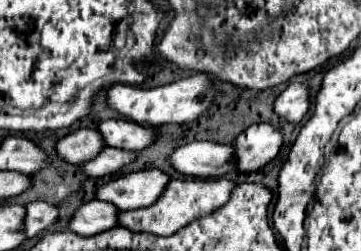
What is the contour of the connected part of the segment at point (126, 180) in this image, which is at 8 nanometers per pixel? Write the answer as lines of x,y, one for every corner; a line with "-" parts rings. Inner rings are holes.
156,168
124,174
104,186
98,186
96,198
114,204
120,210
150,206
168,184
168,176

